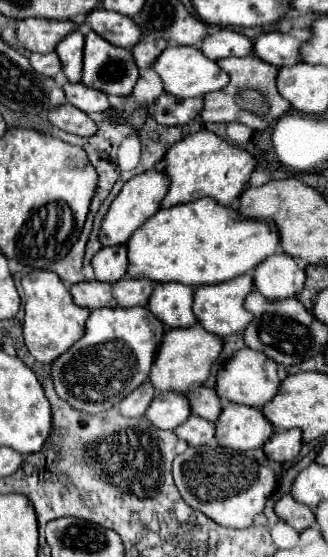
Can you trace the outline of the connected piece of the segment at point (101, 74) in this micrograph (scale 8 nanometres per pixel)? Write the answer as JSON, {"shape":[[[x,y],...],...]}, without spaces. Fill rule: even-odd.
{"shape":[[[96,32],[86,34],[86,64],[82,82],[104,94],[128,96],[138,80],[138,68],[130,50],[112,46]]]}

